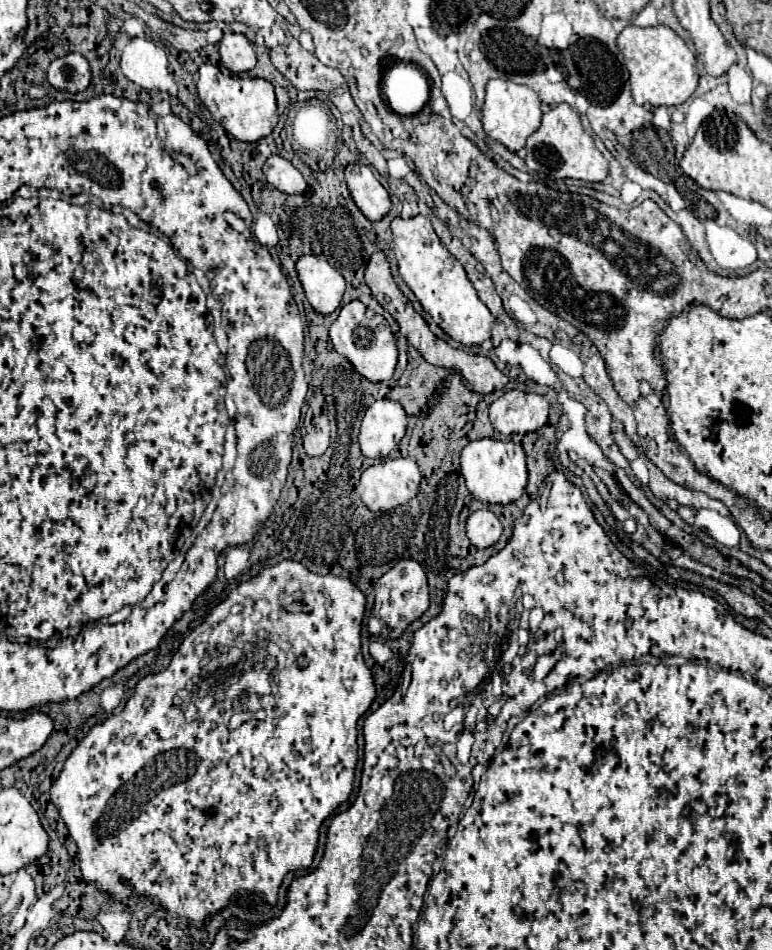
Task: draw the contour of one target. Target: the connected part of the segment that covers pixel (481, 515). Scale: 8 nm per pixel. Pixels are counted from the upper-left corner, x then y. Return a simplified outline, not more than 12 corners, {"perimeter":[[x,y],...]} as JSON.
{"perimeter":[[492,511],[468,517],[466,535],[486,549],[500,539],[502,525]]}

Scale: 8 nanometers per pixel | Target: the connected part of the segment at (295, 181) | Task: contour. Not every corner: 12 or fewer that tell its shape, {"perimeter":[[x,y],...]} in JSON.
{"perimeter":[[270,155],[264,175],[288,195],[304,193],[302,173],[284,157]]}

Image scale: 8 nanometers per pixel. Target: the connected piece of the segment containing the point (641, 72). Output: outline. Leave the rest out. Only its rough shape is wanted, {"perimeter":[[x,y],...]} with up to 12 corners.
{"perimeter":[[670,27],[618,35],[638,105],[682,105],[696,57]]}

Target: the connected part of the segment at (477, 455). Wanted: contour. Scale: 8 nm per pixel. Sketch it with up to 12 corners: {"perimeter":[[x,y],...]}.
{"perimeter":[[490,437],[462,449],[468,491],[514,503],[528,483],[520,443]]}

